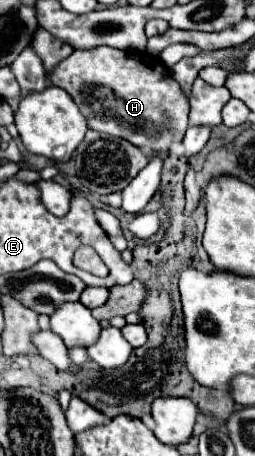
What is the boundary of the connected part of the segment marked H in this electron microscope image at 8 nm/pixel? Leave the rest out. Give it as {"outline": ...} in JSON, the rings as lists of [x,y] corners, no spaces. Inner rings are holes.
{"outline":[[[108,45],[94,47],[90,51],[74,51],[70,57],[60,61],[58,67],[54,67],[54,71],[50,73],[50,81],[52,85],[62,87],[66,93],[70,93],[70,97],[74,99],[74,103],[80,107],[82,115],[86,117],[90,129],[128,139],[130,143],[146,151],[154,151],[154,153],[168,151],[170,143],[180,141],[186,131],[188,109],[190,109],[188,99],[182,95],[180,85],[172,79],[170,69],[160,59],[156,61],[148,53],[136,55],[134,51],[122,51]],[[164,115],[168,115],[172,121],[170,129],[166,127]]]}

